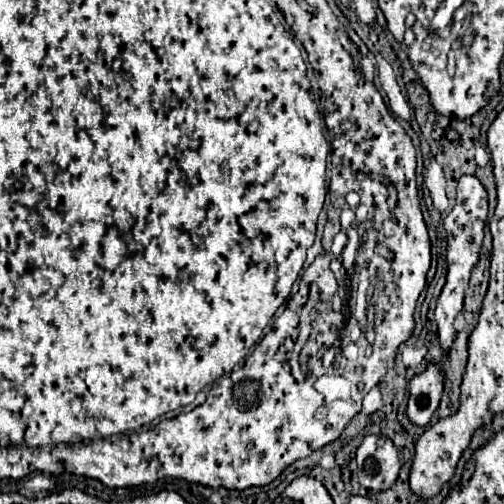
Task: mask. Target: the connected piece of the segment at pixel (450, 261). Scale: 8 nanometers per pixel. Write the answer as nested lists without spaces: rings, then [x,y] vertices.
[[[462,176],[458,180],[456,204],[454,204],[452,212],[444,218],[444,228],[448,234],[448,252],[446,252],[448,276],[446,276],[446,284],[442,288],[442,294],[440,294],[438,306],[436,306],[438,338],[442,348],[445,348],[445,343],[449,343],[449,338],[454,338],[452,322],[462,310],[462,296],[464,296],[464,290],[466,290],[468,280],[470,280],[470,270],[478,262],[478,254],[480,254],[482,238],[484,238],[486,214],[488,214],[488,194],[482,188],[480,180],[476,176]]]

